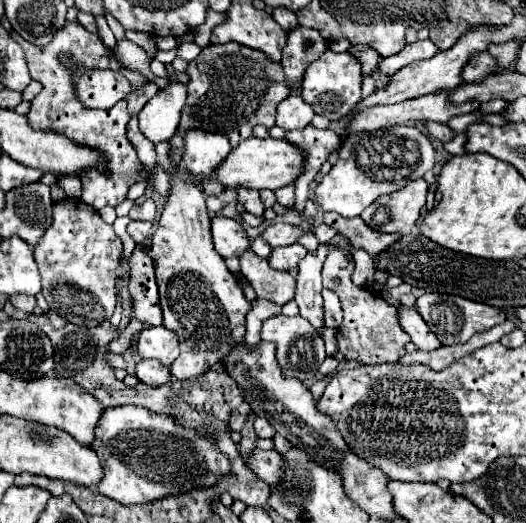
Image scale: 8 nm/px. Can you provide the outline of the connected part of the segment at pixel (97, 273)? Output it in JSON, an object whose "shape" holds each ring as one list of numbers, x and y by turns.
{"shape":[[59,200,53,204,53,224,35,246,35,262,43,280,43,296,51,310,67,322,89,326,111,318,115,308,115,280,123,244,99,212,81,200]]}

